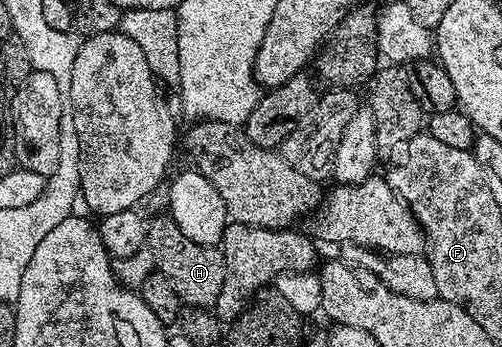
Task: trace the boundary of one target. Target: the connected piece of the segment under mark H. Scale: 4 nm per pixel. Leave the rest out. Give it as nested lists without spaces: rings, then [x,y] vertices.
[[[166,212],[149,219],[146,241],[149,250],[154,254],[157,273],[168,276],[168,280],[172,280],[172,288],[176,288],[176,296],[180,296],[180,300],[187,307],[214,308],[216,306],[225,276],[225,260],[221,249],[201,246],[188,240],[184,232],[176,228],[174,219]]]

